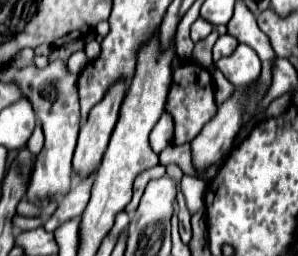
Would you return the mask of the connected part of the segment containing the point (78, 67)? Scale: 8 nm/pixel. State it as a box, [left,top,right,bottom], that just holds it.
[67,50,87,74]

